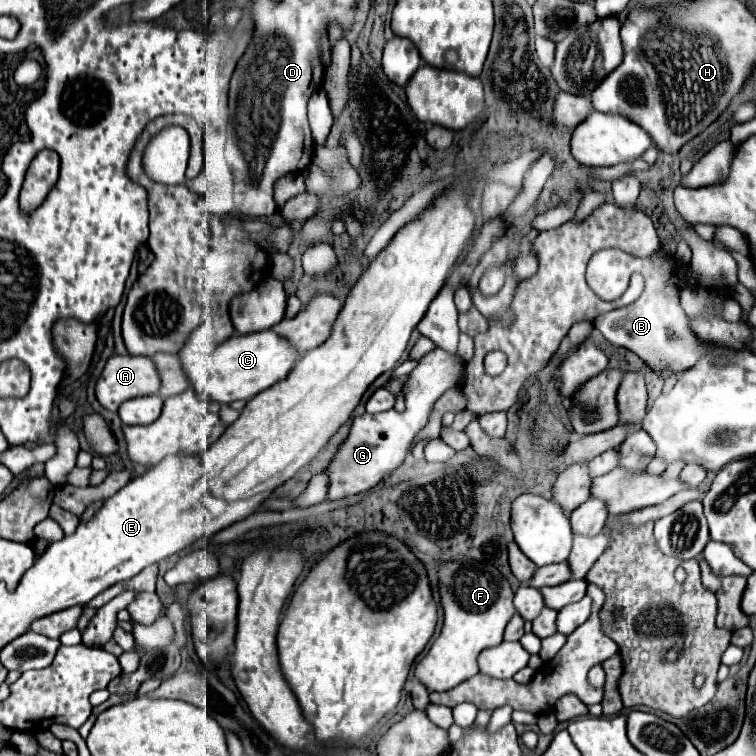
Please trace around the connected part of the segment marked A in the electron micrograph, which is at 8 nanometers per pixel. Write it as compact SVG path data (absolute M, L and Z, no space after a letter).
M111 356L97 382L95 394L103 408L117 412L121 402L159 394L161 378L147 356Z

